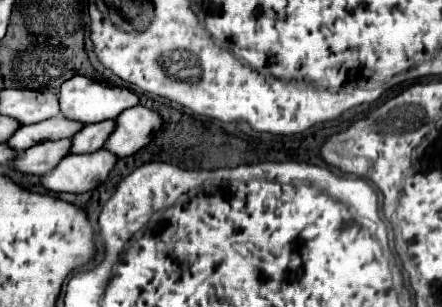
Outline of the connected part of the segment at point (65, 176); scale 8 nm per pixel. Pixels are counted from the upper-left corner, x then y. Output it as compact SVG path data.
M110 150L70 154L54 170L42 176L42 184L52 192L88 192L108 178L116 162L118 156L112 156Z

